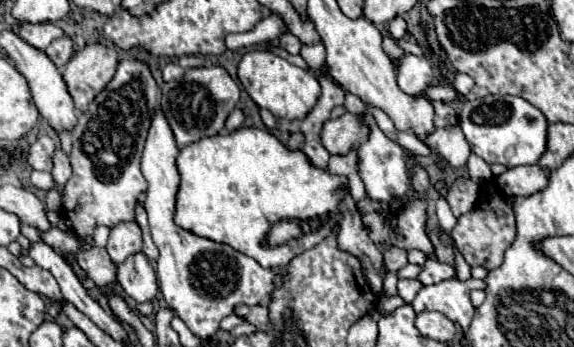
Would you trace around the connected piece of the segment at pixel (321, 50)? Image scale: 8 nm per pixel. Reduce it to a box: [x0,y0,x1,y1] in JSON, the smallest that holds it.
[301,45,325,75]

